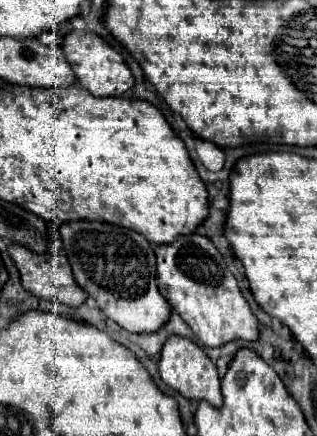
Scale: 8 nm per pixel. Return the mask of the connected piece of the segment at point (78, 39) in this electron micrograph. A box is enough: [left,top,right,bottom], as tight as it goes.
[62,32,134,96]

